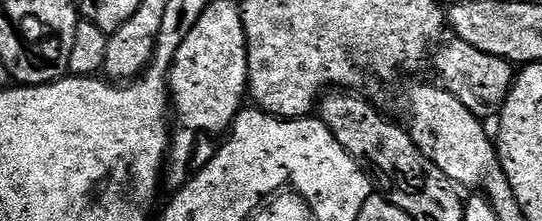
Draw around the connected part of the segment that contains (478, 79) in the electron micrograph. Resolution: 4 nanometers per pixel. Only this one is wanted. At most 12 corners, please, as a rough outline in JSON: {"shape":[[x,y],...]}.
{"shape":[[453,37],[432,56],[440,86],[478,119],[505,106],[514,64]]}

